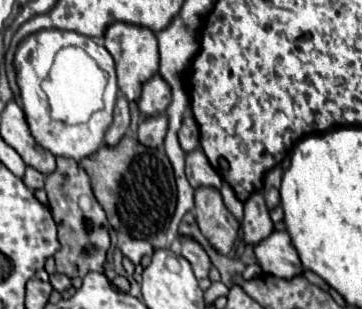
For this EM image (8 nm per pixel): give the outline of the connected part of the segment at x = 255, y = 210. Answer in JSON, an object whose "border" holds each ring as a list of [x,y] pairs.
{"border":[[[253,192],[245,202],[243,230],[245,230],[245,244],[257,244],[273,232],[273,222],[269,218],[269,210],[261,192]]]}

